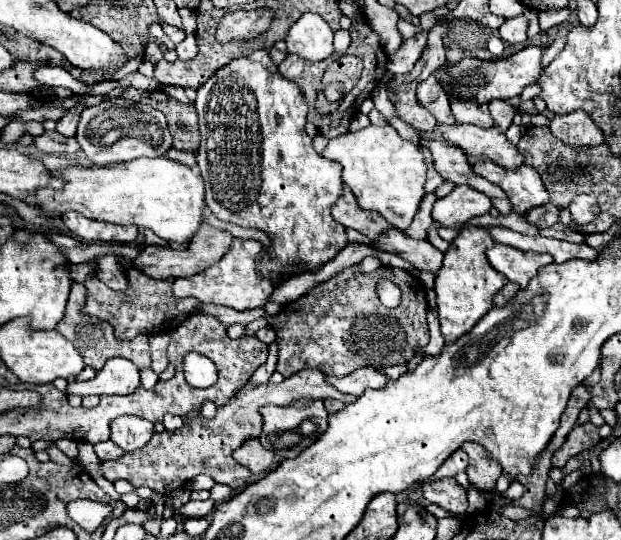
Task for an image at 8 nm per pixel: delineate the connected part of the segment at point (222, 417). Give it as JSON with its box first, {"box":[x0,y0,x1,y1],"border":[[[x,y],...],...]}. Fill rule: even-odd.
{"box":[100,369,354,495],"border":[[[310,369],[298,371],[296,375],[284,379],[278,385],[246,383],[224,407],[218,407],[216,417],[204,419],[200,415],[192,415],[192,417],[188,415],[182,429],[178,429],[174,433],[172,431],[154,433],[154,437],[150,439],[150,443],[146,447],[132,451],[132,453],[124,453],[122,457],[118,457],[114,461],[102,461],[100,471],[112,483],[118,479],[126,479],[134,487],[144,485],[160,495],[170,495],[172,491],[176,491],[176,487],[190,483],[200,473],[212,477],[216,483],[228,485],[232,489],[242,489],[250,483],[252,473],[232,459],[232,451],[236,451],[246,439],[260,435],[262,417],[258,415],[258,409],[262,405],[286,405],[286,403],[292,403],[292,401],[298,401],[304,397],[314,399],[314,401],[328,399],[328,397],[340,399],[344,403],[354,401],[352,395],[342,395],[334,387],[330,387],[326,383],[326,377],[320,371],[310,371]]]}

